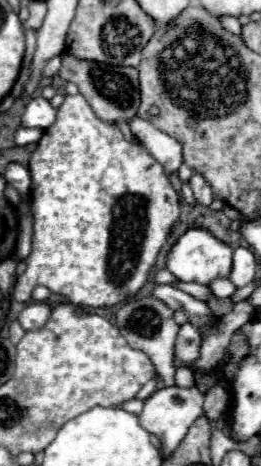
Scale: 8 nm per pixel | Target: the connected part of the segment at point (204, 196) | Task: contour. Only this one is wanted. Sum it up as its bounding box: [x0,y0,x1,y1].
[189,171,213,207]

